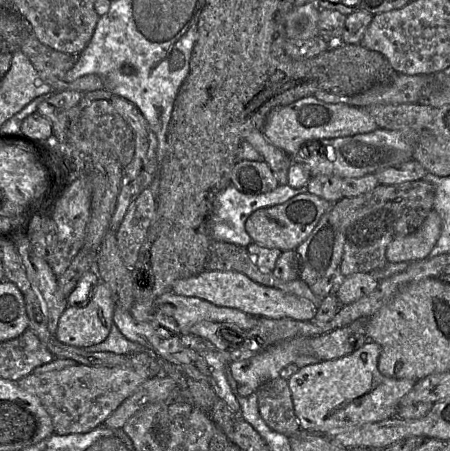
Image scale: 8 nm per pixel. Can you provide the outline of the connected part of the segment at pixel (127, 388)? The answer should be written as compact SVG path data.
M140 352L136 354L123 354L123 355L129 355L129 359L127 362L122 366L114 366L114 367L94 367L94 366L87 366L82 364L76 364L72 366L65 367L63 369L59 370L53 370L48 371L41 374L29 374L21 379L19 379L17 382L19 386L24 389L25 391L33 394L36 396L39 401L41 402L42 406L46 410L46 412L49 414L52 424L53 424L53 430L54 434L57 435L66 435L66 434L75 434L75 433L87 433L95 429L96 427L102 425L104 421L114 412L114 410L129 396L131 396L136 389L144 383L146 380L150 378L154 378L156 376L162 375L162 362L158 360L155 356L153 356L151 353L147 352Z

